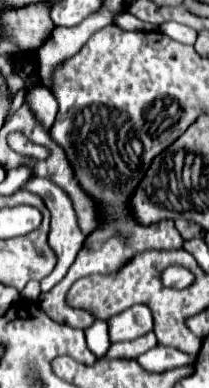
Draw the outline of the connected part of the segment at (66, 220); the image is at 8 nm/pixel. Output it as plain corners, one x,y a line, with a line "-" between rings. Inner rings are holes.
35,178
35,180
31,180
31,182
27,184
27,188
25,188
25,190
31,190
31,192
39,194
39,196
43,198
45,206
51,210
51,232
49,232
49,244
51,244
51,248
57,252
57,258
59,258
59,260
57,260
55,270
53,270
47,278
43,278
43,280
41,280
41,290
43,290
43,292
47,292
47,290
49,290
49,288
53,288
57,282
61,282
61,280
63,280
63,276
67,274
67,270
69,270
69,266
73,264
75,256
77,256
77,254
79,254
79,250
83,248
87,234
85,234
85,232
81,232
81,228
79,228
77,214
75,214
75,210
73,210
71,198
69,198
69,196
65,194
65,190
61,190
57,184
49,182
49,178

